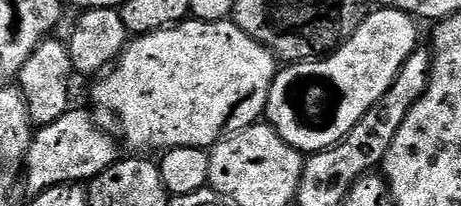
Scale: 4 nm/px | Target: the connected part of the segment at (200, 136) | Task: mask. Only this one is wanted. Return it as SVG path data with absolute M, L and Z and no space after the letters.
M187 18L181 24L156 28L152 32L135 35L122 49L109 71L101 77L103 80L95 86L94 96L108 111L115 112L118 115L118 120L122 123L122 132L126 135L127 142L134 148L165 150L167 148L179 148L180 146L192 146L193 148L209 149L227 133L238 132L242 128L247 128L249 124L257 124L263 119L266 110L266 99L270 96L270 87L276 75L274 64L276 65L274 53L269 48L265 48L259 40L253 40L248 33L240 30L238 25L229 19L200 20Z

